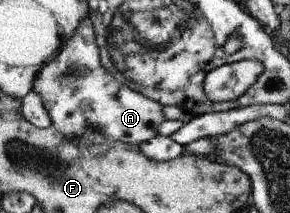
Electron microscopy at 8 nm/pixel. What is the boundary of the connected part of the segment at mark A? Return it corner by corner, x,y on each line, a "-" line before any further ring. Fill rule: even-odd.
87,17
80,22
76,32
59,48
53,57
48,61
35,76
32,89
39,95
42,106
45,108
50,119
50,125
61,135
68,138
78,134
78,130
83,133
86,129
91,129
105,138
116,142
138,146
140,143
149,141
158,133
158,125
164,120
162,116
162,104
153,101
151,98
130,90
127,86
121,85
112,78
111,74
103,69
98,56
98,49
94,40
92,21
-
87,99
89,106
85,111
79,111
79,103

